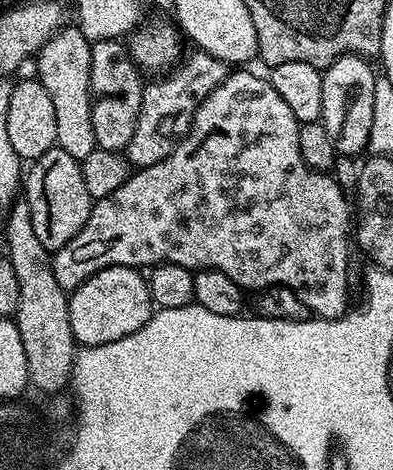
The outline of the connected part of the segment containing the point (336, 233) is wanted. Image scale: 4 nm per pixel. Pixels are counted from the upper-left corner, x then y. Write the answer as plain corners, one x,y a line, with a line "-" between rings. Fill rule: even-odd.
238,68
235,72
227,73
226,79
223,80
215,90
205,98
204,101
200,104
200,108
196,113
194,113
194,123
190,126
190,131
186,133
185,138
174,147
174,151
168,155
164,160
160,160
156,164
151,166
144,166
138,169
135,169
131,173
130,177
127,178
124,184
120,184
120,188
111,190
108,196
97,199
91,205
90,215
88,220
84,224
84,228
80,228
80,232
76,232
76,236
72,236
72,240
66,246
61,246
59,250
53,251
52,261
54,264
54,271
56,272
56,284
60,284
60,288
67,292
73,292
77,286
84,284
84,280
88,280
96,272
100,272
104,268
112,268
113,266
133,266
135,268
153,268
156,266
162,265
164,262
171,262
172,264
180,264
184,268
193,270
195,272
200,270
219,270
224,272
224,276
228,276
232,279
237,286
242,287
243,291
246,292
257,292
263,290
266,286
287,286
292,288
292,292
296,292
296,296
300,296
300,300
304,300
304,304
308,304
311,315
320,317
320,318
341,318
343,314
346,313
348,309
348,303
346,303
346,273
350,270
350,246
352,248
352,202
348,197
346,199
346,194
344,191
338,187
338,182
331,176
329,173
314,170
309,166
304,160
304,156
300,156
300,136
298,135
299,122
296,120
296,116
292,116
292,111
288,109
288,104
284,104
284,100
280,97
280,92
276,92
276,88
272,88
269,77
263,76
262,78
258,74
253,74
252,71
246,70
250,68

